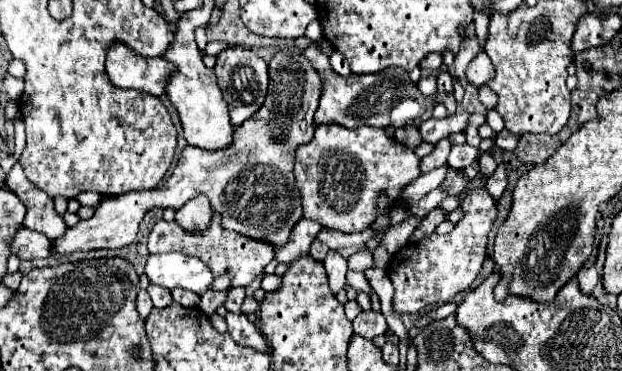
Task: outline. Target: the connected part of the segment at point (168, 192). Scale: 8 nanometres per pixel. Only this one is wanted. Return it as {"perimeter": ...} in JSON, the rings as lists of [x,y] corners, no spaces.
{"perimeter":[[[296,49],[294,51],[278,51],[270,59],[270,87],[268,87],[266,101],[250,119],[246,119],[246,123],[242,123],[234,129],[234,141],[230,147],[218,149],[218,151],[206,151],[200,147],[186,145],[180,153],[178,165],[174,167],[172,175],[162,183],[162,187],[142,191],[142,193],[132,191],[132,193],[124,193],[118,197],[106,197],[90,219],[78,221],[74,227],[68,227],[68,231],[62,237],[54,239],[52,251],[60,253],[60,255],[70,255],[76,251],[88,253],[88,251],[96,251],[96,249],[126,247],[136,239],[138,225],[150,209],[156,209],[156,207],[178,209],[188,199],[196,197],[198,193],[204,193],[210,199],[212,211],[222,217],[220,225],[224,229],[270,243],[276,249],[284,247],[290,239],[290,231],[302,219],[302,199],[300,199],[300,191],[294,185],[294,173],[292,173],[294,153],[300,145],[310,143],[310,139],[314,135],[314,119],[312,117],[318,107],[320,91],[322,91],[322,79],[316,75],[316,71],[310,67],[310,63],[306,63],[302,51],[296,51]]]}

